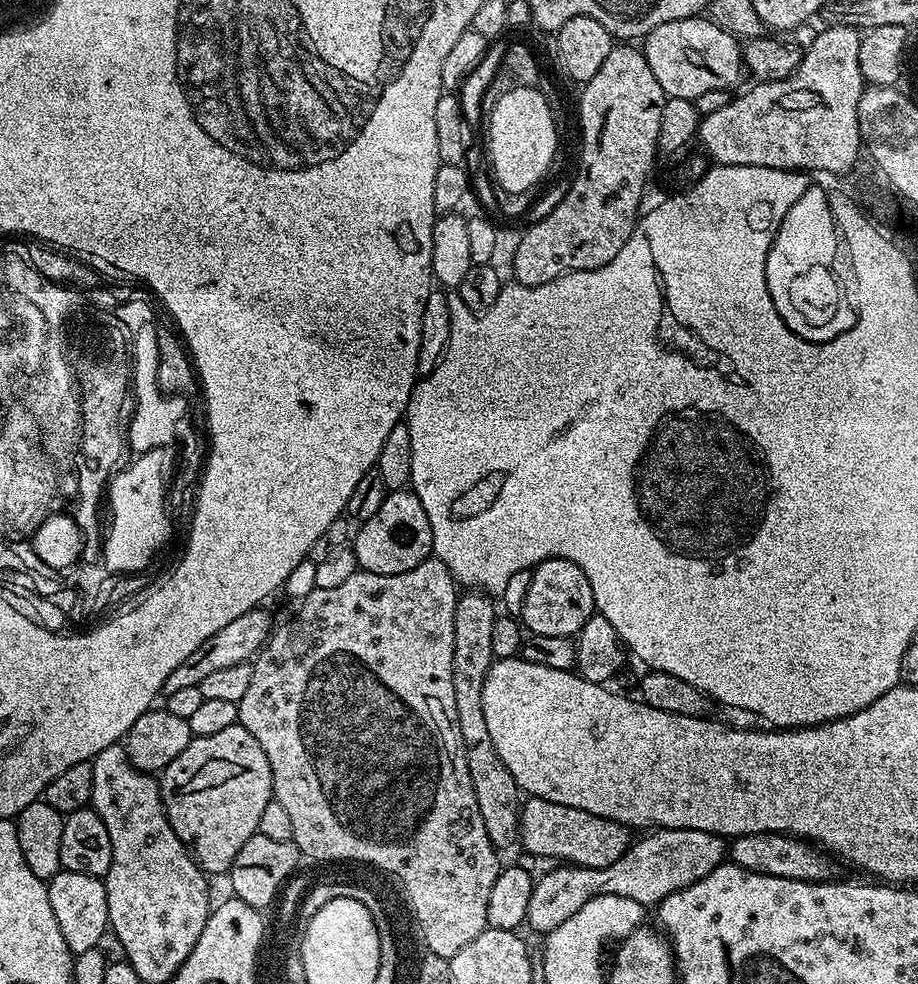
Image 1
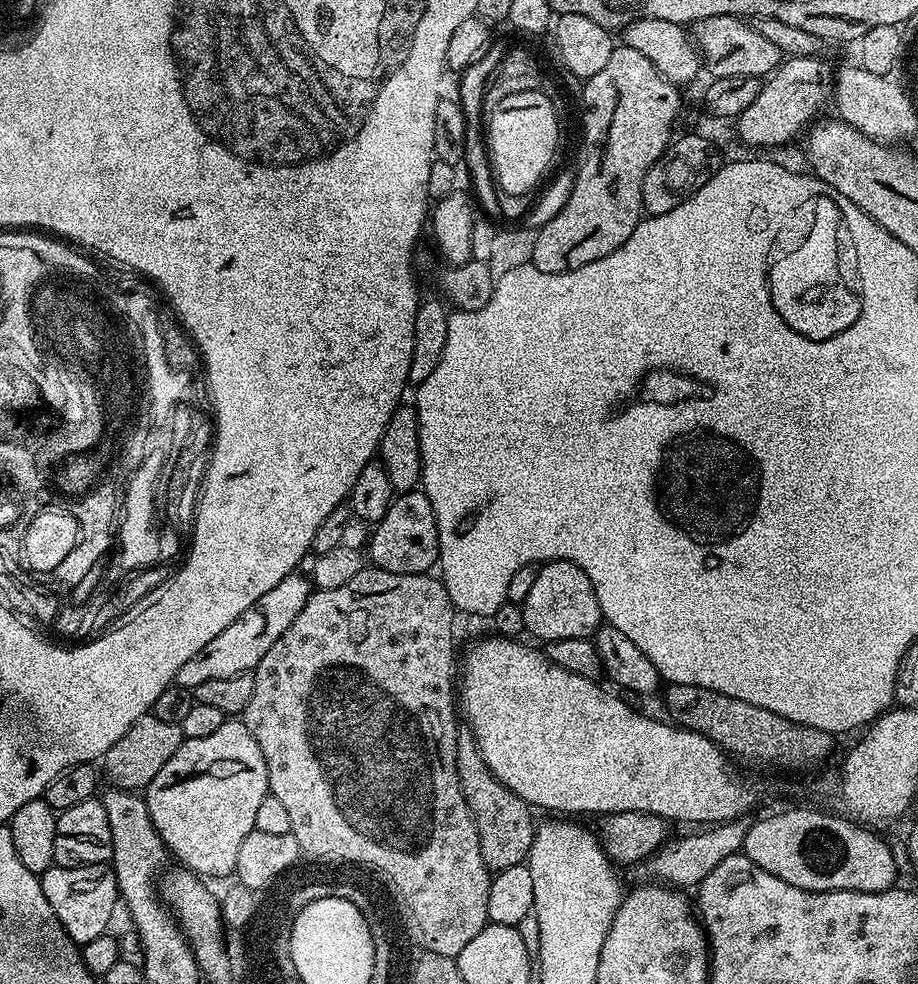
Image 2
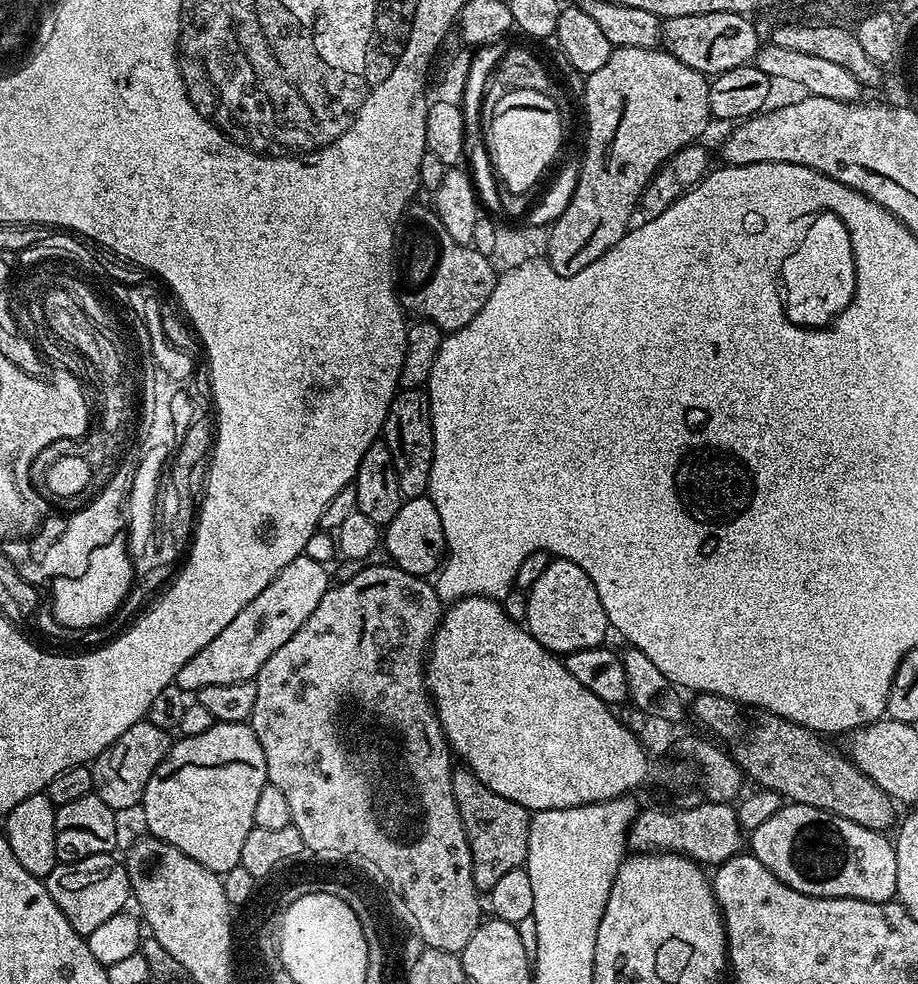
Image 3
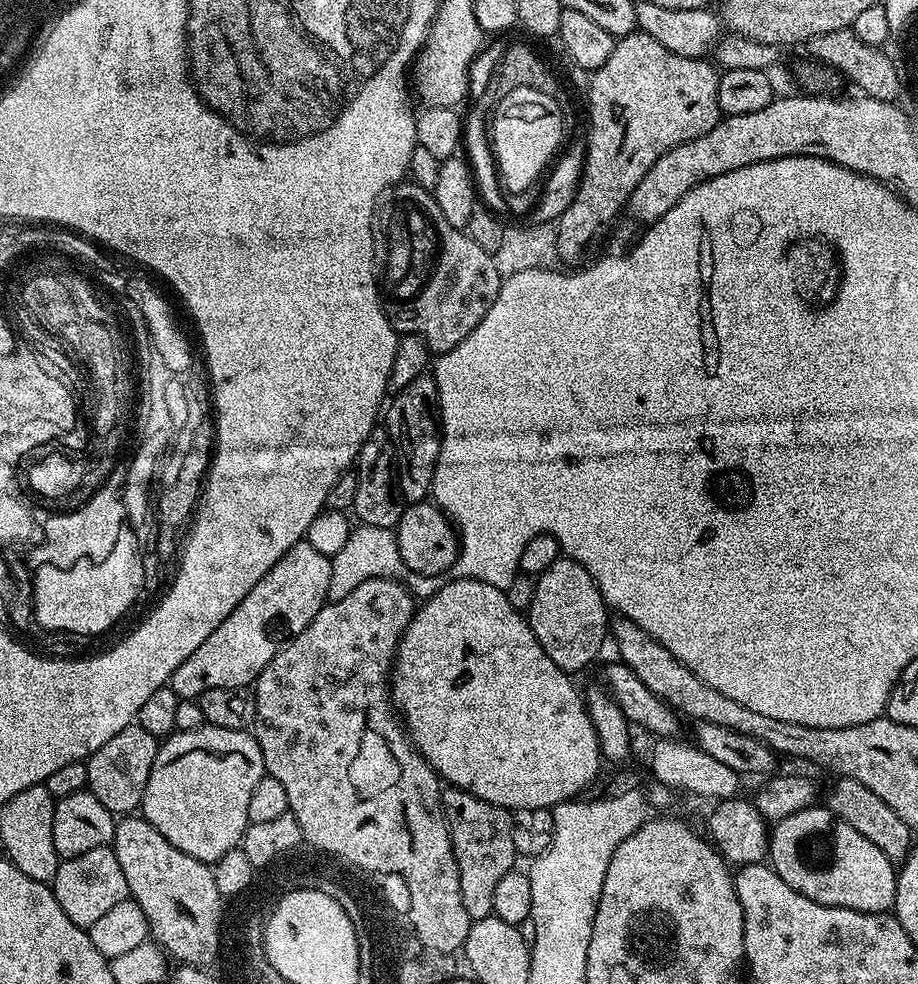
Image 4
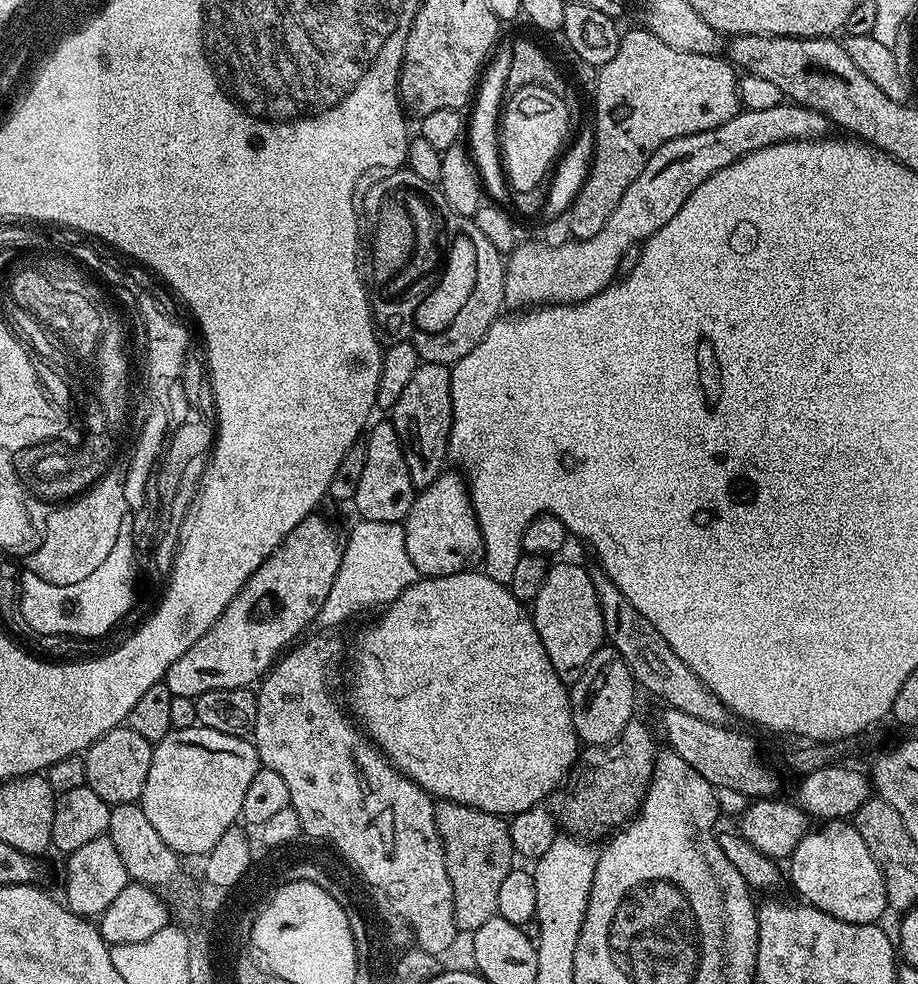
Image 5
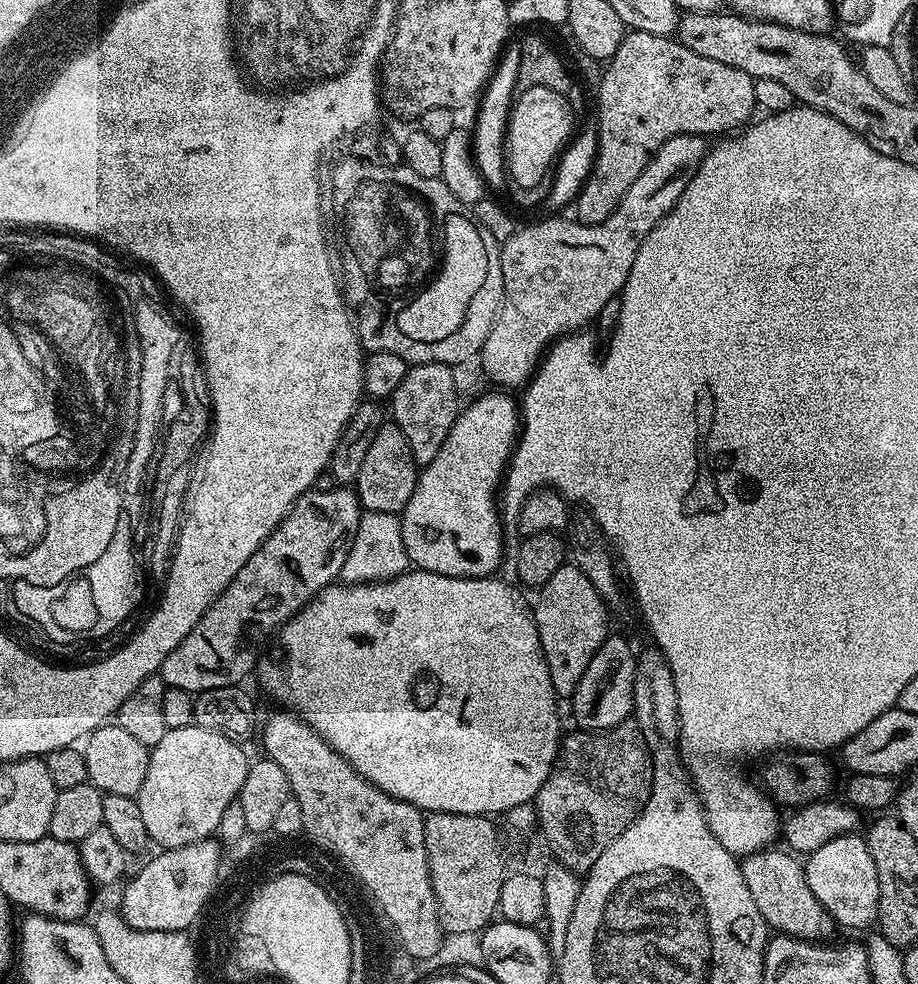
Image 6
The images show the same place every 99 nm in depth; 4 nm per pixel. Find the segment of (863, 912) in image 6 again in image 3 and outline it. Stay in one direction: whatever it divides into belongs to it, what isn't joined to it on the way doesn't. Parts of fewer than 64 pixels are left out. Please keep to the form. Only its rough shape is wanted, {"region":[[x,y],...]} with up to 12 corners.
{"region":[[785,803],[751,855],[802,894],[886,902],[895,843]]}

